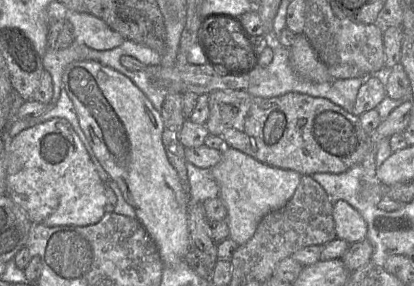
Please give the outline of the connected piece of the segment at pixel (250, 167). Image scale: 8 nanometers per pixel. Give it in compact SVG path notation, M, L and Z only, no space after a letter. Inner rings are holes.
M230 147L222 151L220 162L211 171L220 189L218 197L228 212L225 221L229 226L229 237L238 245L246 243L254 235L266 214L286 205L302 177L297 171L266 165Z

